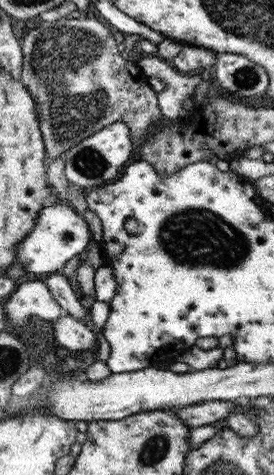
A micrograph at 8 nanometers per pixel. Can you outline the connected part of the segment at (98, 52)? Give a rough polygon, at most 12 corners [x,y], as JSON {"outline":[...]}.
{"outline":[[96,19],[22,39],[48,159],[116,122],[146,137],[148,77]]}

